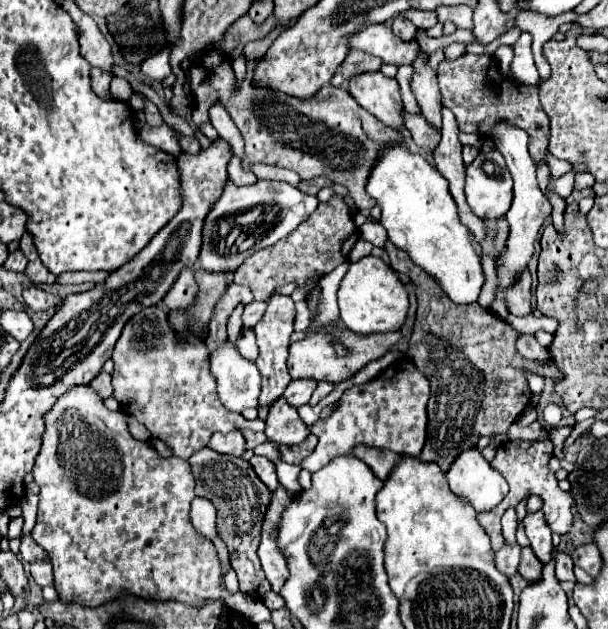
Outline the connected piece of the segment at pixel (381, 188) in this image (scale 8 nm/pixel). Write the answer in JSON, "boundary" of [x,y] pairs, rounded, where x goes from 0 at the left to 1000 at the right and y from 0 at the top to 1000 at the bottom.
{"boundary":[[[640,229],[623,238],[600,302],[627,328],[623,353],[637,366],[640,382],[666,397],[699,432],[715,439],[745,480],[785,480],[798,445],[791,413],[771,385],[771,366],[755,356],[752,328],[735,299],[735,286],[692,245],[660,229]]]}

